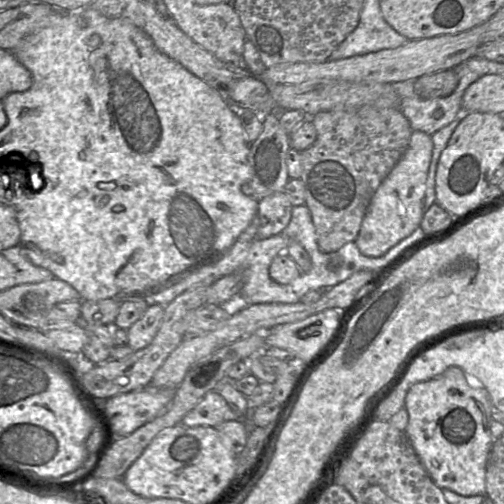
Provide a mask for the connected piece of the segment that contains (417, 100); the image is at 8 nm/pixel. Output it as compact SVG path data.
M466 62L454 69L459 78L455 90L446 97L422 99L414 92L416 79L388 83L397 89L402 101L402 114L409 121L412 131L423 131L429 135L450 124L460 113L465 90L480 76L467 68Z

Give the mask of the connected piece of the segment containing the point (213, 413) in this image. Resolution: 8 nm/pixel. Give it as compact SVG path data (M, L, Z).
M210 391L204 398L182 419L181 424L186 427L209 426L217 427L226 421L244 421L238 416L216 391Z

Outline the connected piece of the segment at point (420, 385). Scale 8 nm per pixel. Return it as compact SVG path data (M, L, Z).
M448 367L443 373L440 375L429 379L427 381L418 382L410 386L407 391L405 397L404 408L408 412L408 423L404 430L404 433L418 457L419 461L423 465L424 469L432 479L432 481L441 489L449 489L459 495L462 496L474 496L474 495L485 495L486 492L486 483L485 483L485 475L486 475L486 463L487 458L492 446L492 436L490 433L490 420L492 413L492 404L489 398L489 394L484 387L482 388L473 388L471 387L465 378L465 374L463 370L459 367Z

